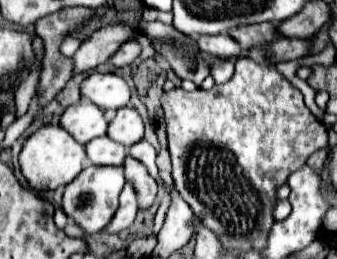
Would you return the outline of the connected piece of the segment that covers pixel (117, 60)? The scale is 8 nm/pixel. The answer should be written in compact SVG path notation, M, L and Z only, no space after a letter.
M131 40L131 42L125 42L109 62L115 66L129 66L139 56L139 52L141 52L141 46L135 40Z

